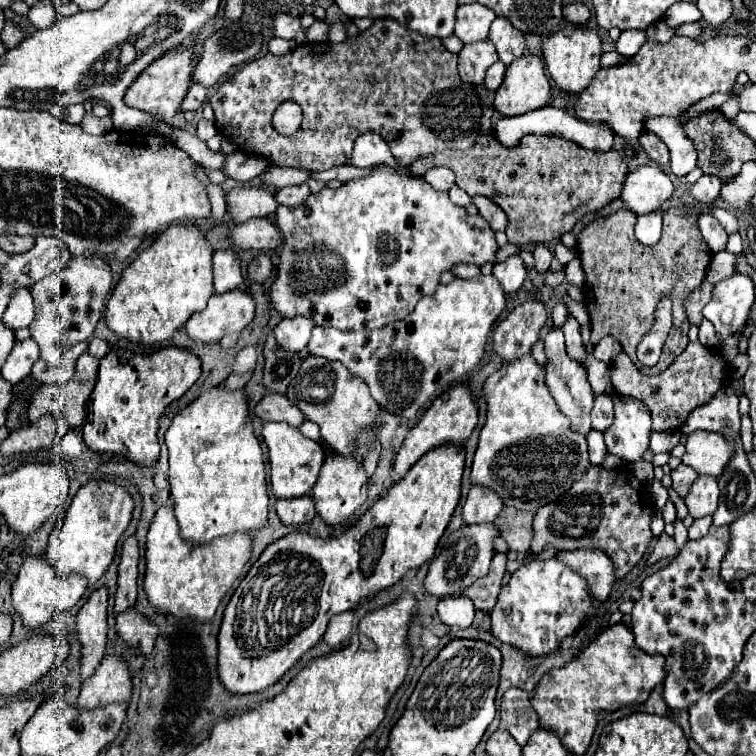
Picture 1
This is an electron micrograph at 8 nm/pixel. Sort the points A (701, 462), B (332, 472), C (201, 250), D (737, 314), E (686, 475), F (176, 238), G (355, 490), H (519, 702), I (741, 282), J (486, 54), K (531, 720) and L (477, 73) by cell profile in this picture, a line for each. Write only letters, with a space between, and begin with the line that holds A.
A
B G
C F
D I
E
H K
J L

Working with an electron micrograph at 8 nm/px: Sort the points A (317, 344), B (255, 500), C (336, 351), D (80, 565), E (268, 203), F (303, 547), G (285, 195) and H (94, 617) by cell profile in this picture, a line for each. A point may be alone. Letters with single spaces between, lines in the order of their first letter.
A C
B
D
E
F
G
H

